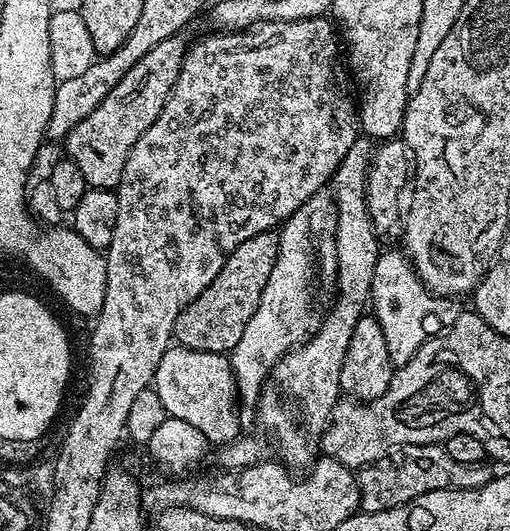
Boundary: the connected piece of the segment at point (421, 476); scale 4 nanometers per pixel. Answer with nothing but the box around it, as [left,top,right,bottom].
[359,443,494,513]

